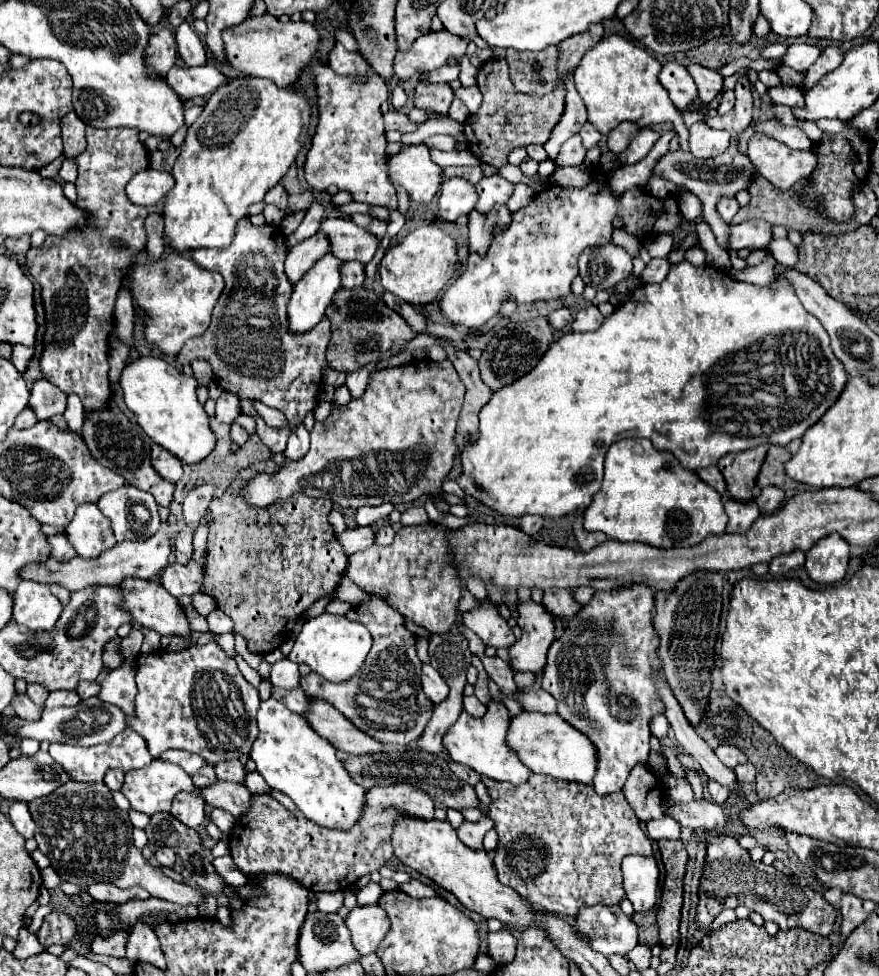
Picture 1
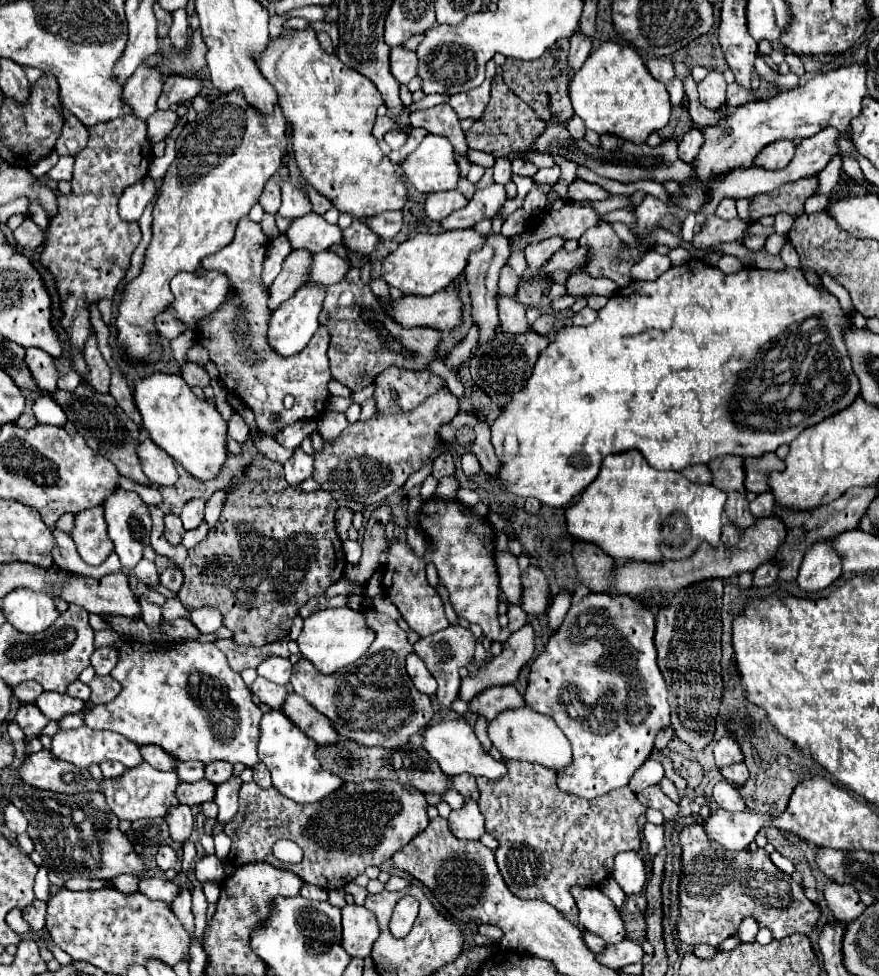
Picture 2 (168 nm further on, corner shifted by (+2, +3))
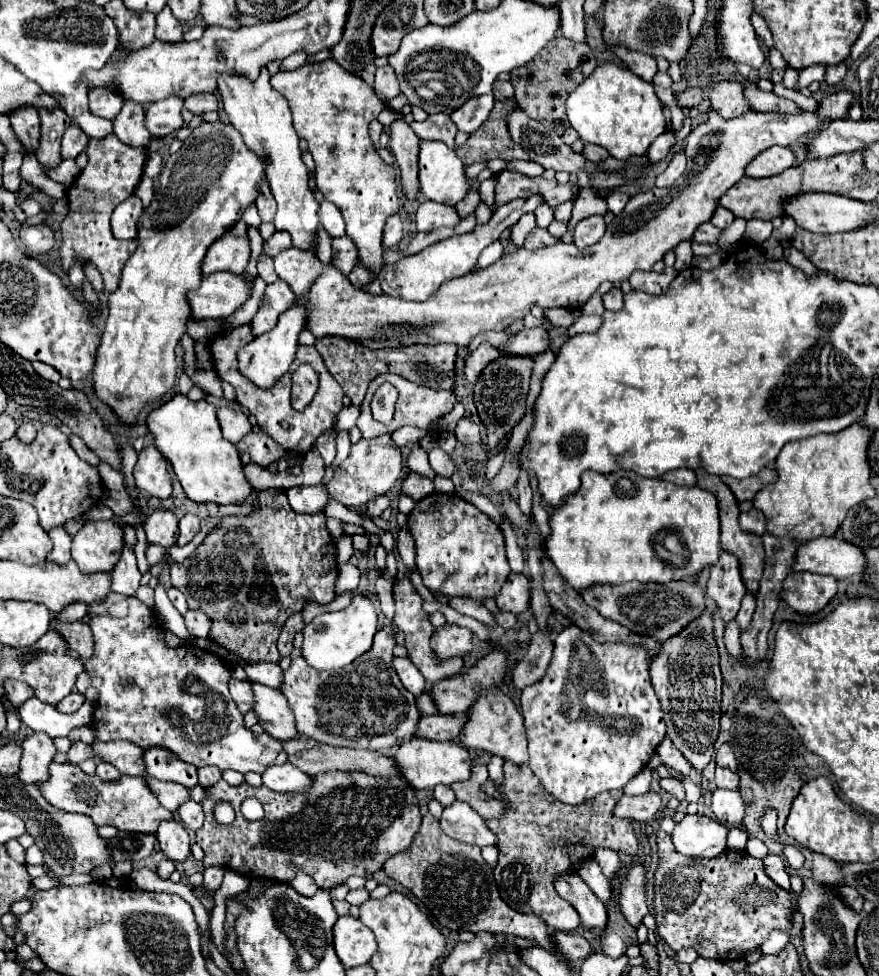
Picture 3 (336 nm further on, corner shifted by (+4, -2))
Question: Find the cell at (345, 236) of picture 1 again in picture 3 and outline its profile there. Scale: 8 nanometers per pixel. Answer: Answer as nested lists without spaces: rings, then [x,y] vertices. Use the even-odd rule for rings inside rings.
[[[275,232],[269,240],[265,240],[263,244],[263,254],[265,256],[277,256],[277,252],[285,250],[285,248],[291,248],[291,240],[289,240],[289,234],[287,232]]]

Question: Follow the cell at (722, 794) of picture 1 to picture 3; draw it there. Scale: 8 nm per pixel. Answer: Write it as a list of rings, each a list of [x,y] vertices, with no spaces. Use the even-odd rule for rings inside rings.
[[[717,788],[711,798],[711,810],[719,822],[741,824],[745,804],[743,804],[743,798],[737,790],[733,792],[733,790],[719,790]]]

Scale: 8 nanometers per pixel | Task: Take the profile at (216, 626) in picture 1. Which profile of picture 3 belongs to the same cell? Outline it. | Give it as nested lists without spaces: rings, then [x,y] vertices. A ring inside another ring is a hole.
[[[187,610],[185,624],[187,624],[189,634],[195,638],[207,638],[209,628],[211,628],[211,620],[203,612],[197,612],[197,610]]]

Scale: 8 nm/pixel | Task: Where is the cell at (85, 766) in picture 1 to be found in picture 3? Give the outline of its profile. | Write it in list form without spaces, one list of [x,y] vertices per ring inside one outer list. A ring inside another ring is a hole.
[[[75,742],[75,744],[71,746],[71,750],[69,750],[67,758],[69,758],[69,762],[71,762],[71,764],[79,764],[79,762],[83,762],[83,760],[87,760],[87,758],[97,760],[97,758],[93,756],[91,744],[85,744],[85,742]]]

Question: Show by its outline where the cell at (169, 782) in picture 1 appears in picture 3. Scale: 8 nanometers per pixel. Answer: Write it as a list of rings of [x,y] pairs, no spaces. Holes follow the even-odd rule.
[[[51,764],[51,778],[45,784],[39,784],[43,796],[57,808],[67,812],[87,814],[97,826],[111,824],[123,832],[141,832],[141,834],[155,834],[157,826],[163,820],[171,820],[173,812],[163,808],[159,800],[145,788],[143,780],[137,776],[121,776],[113,784],[105,784],[97,780],[97,776],[85,774],[79,766],[73,764]]]

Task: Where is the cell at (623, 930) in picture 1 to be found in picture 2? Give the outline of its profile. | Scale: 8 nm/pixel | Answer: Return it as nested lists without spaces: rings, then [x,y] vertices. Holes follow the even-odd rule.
[[[571,887],[571,895],[577,901],[579,923],[583,923],[585,931],[603,937],[611,945],[625,939],[623,917],[601,889]]]

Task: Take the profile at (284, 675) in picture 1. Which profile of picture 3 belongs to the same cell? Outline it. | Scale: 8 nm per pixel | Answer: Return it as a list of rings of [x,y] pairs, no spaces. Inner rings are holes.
[[[257,662],[257,664],[245,664],[243,668],[251,682],[265,684],[269,688],[281,688],[281,684],[283,684],[283,670],[279,664]]]

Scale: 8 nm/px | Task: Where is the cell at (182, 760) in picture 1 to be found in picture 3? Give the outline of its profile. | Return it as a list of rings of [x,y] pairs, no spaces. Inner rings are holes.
[[[93,742],[93,754],[103,760],[113,764],[119,774],[127,776],[143,776],[145,774],[145,764],[143,764],[143,748],[137,748],[135,744],[129,742]]]

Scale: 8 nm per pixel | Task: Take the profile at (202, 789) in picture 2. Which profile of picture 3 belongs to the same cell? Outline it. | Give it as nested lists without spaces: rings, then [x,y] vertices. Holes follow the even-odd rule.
[[[149,774],[143,776],[145,784],[149,786],[149,790],[157,796],[157,800],[171,812],[177,810],[177,804],[181,804],[181,800],[189,800],[189,790],[181,784],[175,782],[163,782],[157,778],[151,778]]]

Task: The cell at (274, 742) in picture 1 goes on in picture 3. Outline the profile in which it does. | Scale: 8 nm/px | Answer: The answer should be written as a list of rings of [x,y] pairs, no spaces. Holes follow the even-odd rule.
[[[293,764],[267,768],[261,778],[263,784],[275,792],[301,792],[313,784],[313,778],[299,768],[293,768]]]

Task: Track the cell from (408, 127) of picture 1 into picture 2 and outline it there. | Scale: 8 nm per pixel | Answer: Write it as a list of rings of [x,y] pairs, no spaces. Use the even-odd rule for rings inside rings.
[[[377,117],[377,121],[375,121],[375,127],[373,127],[373,135],[377,137],[377,139],[383,139],[383,135],[387,133],[387,131],[391,131],[391,129],[399,129],[399,123],[393,119],[393,117]]]

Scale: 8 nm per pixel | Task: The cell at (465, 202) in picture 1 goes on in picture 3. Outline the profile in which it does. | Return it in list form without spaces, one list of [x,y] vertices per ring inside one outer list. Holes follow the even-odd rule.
[[[423,202],[417,210],[417,232],[427,232],[439,226],[449,226],[455,228],[459,222],[459,214],[453,206],[447,204],[437,204],[437,202]]]

